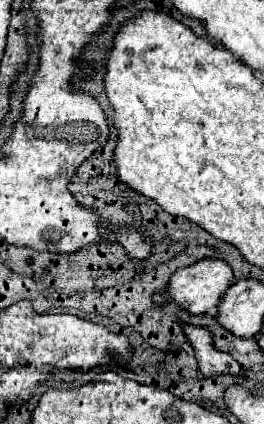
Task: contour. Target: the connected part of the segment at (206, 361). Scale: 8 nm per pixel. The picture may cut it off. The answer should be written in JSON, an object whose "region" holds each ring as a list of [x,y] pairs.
{"region":[[[186,325],[184,333],[196,351],[200,373],[204,377],[212,377],[216,373],[220,373],[220,375],[242,375],[242,367],[230,355],[220,353],[212,347],[210,335],[204,333],[204,327]]]}

